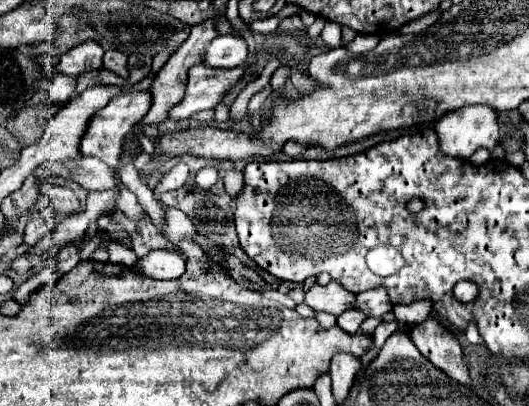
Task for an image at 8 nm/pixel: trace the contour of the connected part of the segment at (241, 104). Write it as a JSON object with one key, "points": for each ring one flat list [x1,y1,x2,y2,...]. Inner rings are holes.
{"points":[[269,59,267,65,265,65,265,69,259,73,259,77,257,77,253,83,249,83,249,85,239,93,239,97,235,99,235,103,233,103,233,107,231,107,231,117,233,117,235,121,239,121,239,119,245,115,249,99,251,99,255,93,259,93,265,85,269,85,269,77,271,77,271,73,273,73,279,65,281,65,281,59,273,59,273,61]]}

